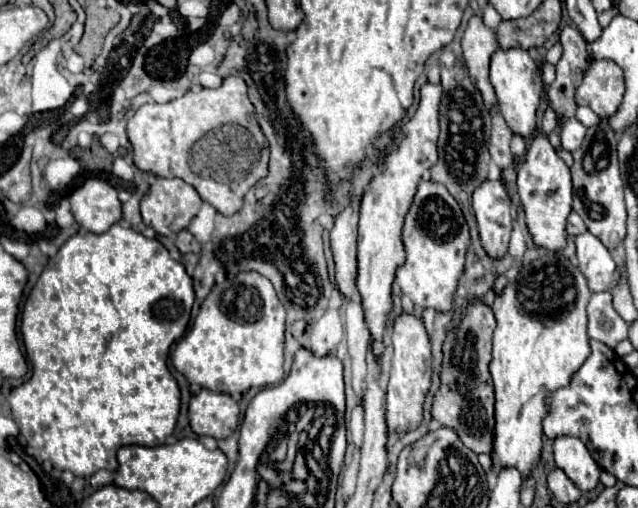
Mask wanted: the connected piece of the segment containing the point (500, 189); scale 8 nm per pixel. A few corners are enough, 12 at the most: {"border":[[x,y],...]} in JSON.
{"border":[[483,181],[473,211],[485,253],[505,257],[513,229],[505,181]]}

